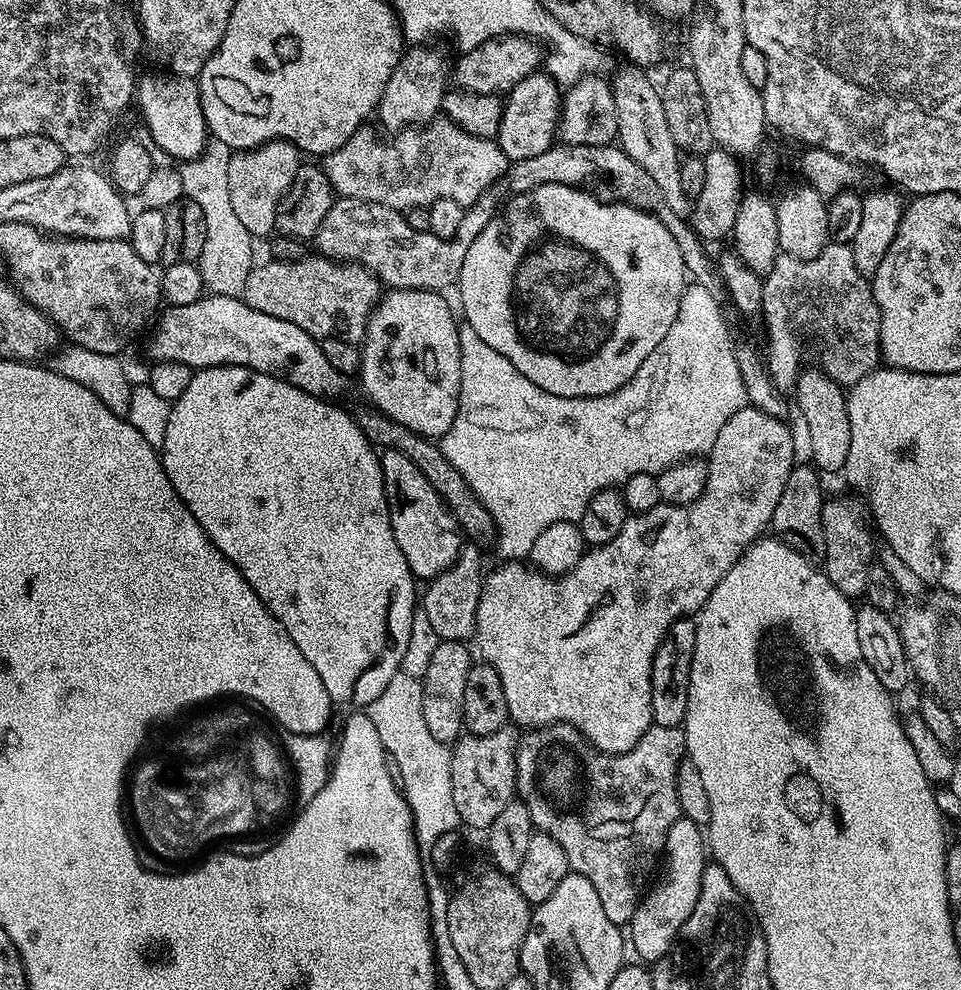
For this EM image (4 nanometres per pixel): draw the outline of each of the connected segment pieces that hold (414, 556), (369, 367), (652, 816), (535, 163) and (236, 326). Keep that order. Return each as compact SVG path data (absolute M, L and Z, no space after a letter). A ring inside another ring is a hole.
M387 449L380 456L380 465L384 475L384 493L388 496L388 517L398 542L398 550L402 550L417 581L433 580L459 558L462 547L461 528L443 498L426 480L426 474L405 453Z
M397 288L389 291L367 317L368 337L362 343L363 356L358 371L358 379L369 396L371 407L427 438L444 437L454 418L460 415L460 330L458 320L452 317L451 306L443 298L439 291L426 289Z
M569 724L552 726L547 730L528 730L519 737L516 746L516 790L518 794L526 794L523 802L530 802L524 805L526 810L530 810L532 827L537 832L550 834L550 838L566 850L569 869L586 878L590 886L598 890L602 910L606 910L606 918L610 918L610 922L621 926L632 923L632 915L640 905L646 885L653 875L652 867L655 864L657 867L658 857L664 851L666 834L681 817L676 775L685 756L683 727L657 724L648 728L630 751L613 756L593 748L587 738ZM534 748L552 748L550 762L554 766L544 772L540 792L534 792Z
M615 143L603 144L602 146L553 144L543 151L542 154L515 161L509 167L508 183L510 182L513 193L523 194L542 185L582 186L590 178L598 174L604 174L616 181L614 186L621 195L619 196L621 199L635 204L644 211L657 215L663 225L670 230L675 240L678 238L678 234L690 234L694 231L685 219L676 216L662 202L662 194L658 186L656 186L654 179Z
M205 294L201 296L198 302L191 303L187 306L165 307L161 314L157 317L158 322L148 344L148 352L152 356L152 360L157 363L166 361L174 361L178 364L190 365L194 370L203 370L206 368L218 368L221 366L231 366L233 368L249 368L255 372L261 372L267 376L273 376L279 380L285 380L287 384L293 384L296 388L300 388L306 393L313 396L319 396L327 400L338 400L338 397L344 396L351 392L352 388L346 382L346 376L340 373L327 361L325 354L321 348L321 341L317 337L312 336L306 330L302 330L298 326L294 326L294 322L286 322L282 318L274 318L274 314L262 314L262 310L254 310L249 304L245 304L243 299L237 298L232 294Z

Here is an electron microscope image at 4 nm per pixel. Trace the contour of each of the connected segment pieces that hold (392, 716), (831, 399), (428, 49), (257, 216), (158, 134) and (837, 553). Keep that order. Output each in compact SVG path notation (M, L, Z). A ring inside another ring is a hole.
M401 670L391 673L387 679L384 689L369 702L366 715L370 722L374 722L378 738L382 738L385 753L398 764L398 784L412 807L416 847L421 853L428 854L442 834L455 832L461 827L452 789L452 749L438 742L426 726L426 718L422 714L422 680Z
M823 370L816 372L801 371L796 377L794 393L806 426L809 459L821 472L843 471L850 450L850 422L847 397L843 387L830 379Z
M412 46L401 55L398 66L394 66L394 70L390 74L390 78L386 82L386 90L382 94L378 105L378 117L389 128L389 133L395 134L401 128L411 128L413 126L423 126L429 120L437 119L438 113L441 111L446 89L450 84L450 64L444 61L444 56L440 52L435 52L432 46Z
M287 141L284 148L268 148L268 152L258 149L245 149L233 153L227 164L227 181L230 189L230 202L234 214L241 219L242 226L254 238L269 237L276 226L277 208L280 200L288 192L302 163L298 148Z
M152 72L149 76L140 76L134 89L135 107L140 107L144 115L144 124L152 135L151 143L161 148L168 156L179 162L195 160L204 155L205 147L210 139L208 123L202 114L200 101L200 85L195 79L187 76L173 76Z
M855 495L852 496L840 496L837 500L828 498L824 501L822 506L822 538L826 542L826 550L822 561L822 571L824 577L842 595L849 598L857 598L856 596L860 598L864 596L868 575L874 563L873 529L870 527L870 512L865 501Z

